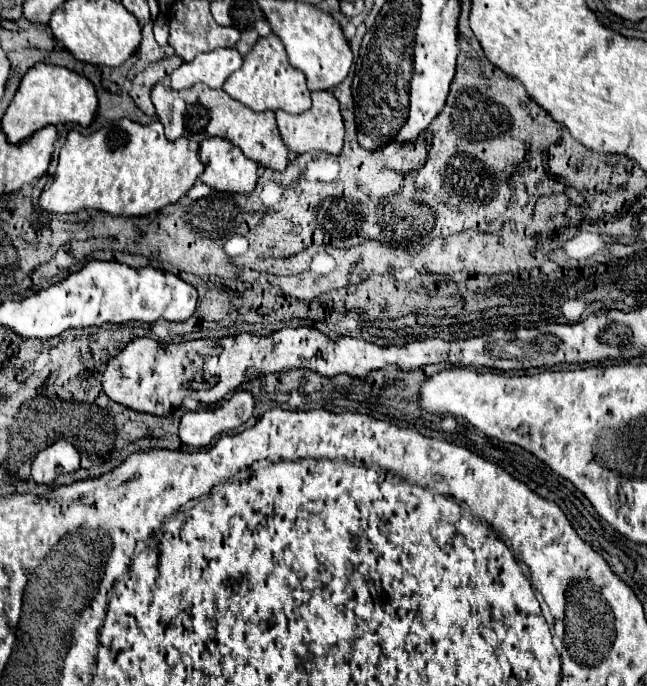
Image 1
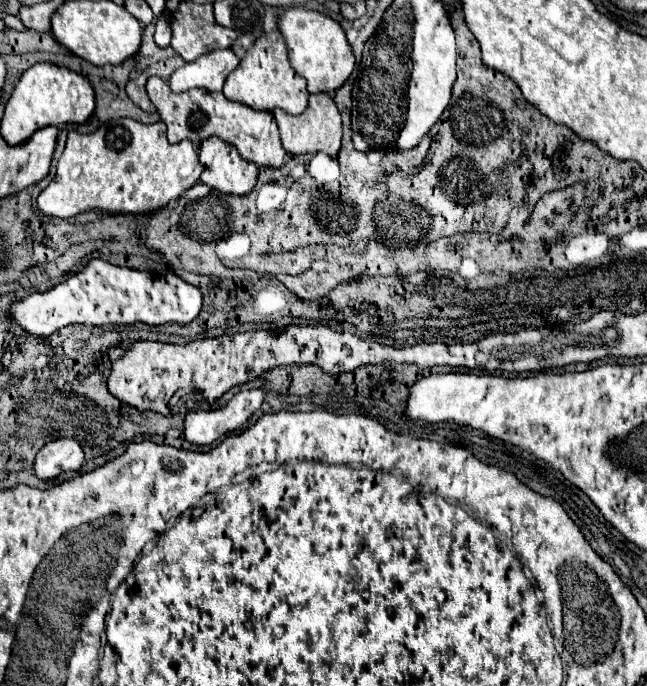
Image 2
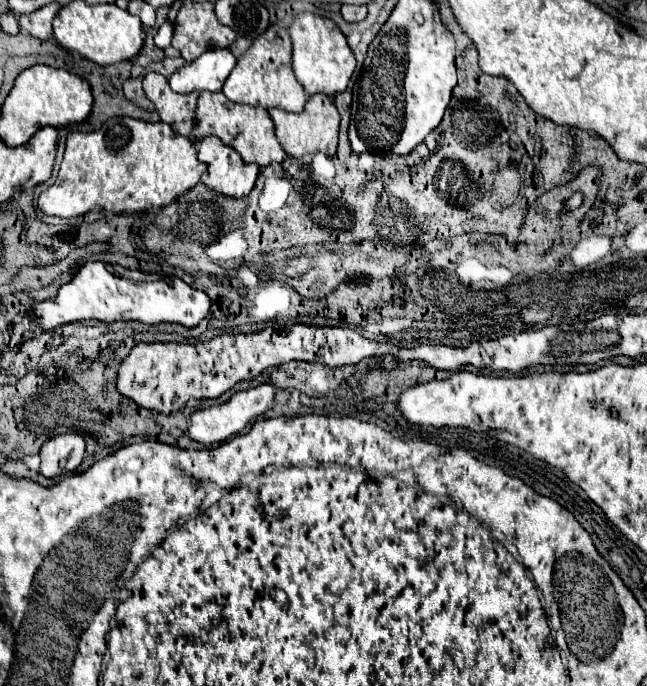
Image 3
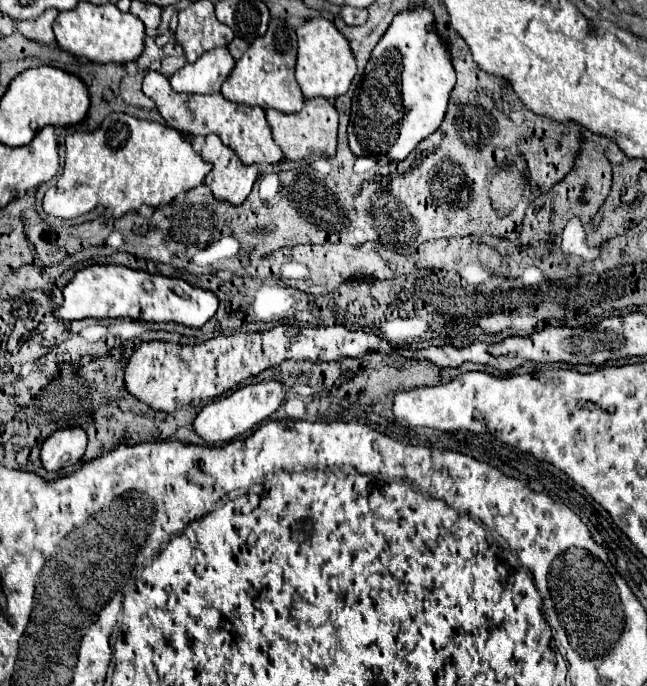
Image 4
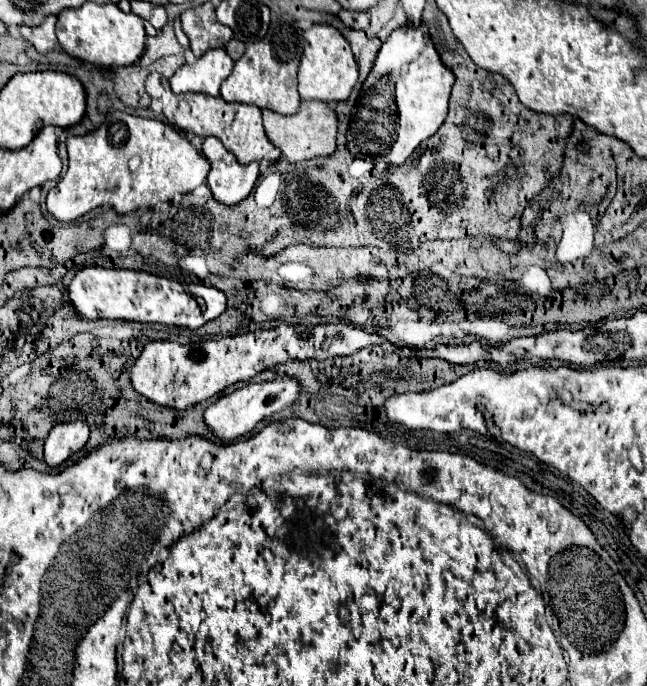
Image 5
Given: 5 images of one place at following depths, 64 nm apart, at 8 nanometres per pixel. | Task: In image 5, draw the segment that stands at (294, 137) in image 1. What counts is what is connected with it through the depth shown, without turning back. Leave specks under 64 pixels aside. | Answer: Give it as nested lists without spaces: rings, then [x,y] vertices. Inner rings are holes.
[[[302,102],[296,114],[284,116],[272,110],[262,110],[264,130],[268,140],[282,152],[288,162],[302,162],[316,156],[330,156],[336,150],[336,112],[330,104]]]

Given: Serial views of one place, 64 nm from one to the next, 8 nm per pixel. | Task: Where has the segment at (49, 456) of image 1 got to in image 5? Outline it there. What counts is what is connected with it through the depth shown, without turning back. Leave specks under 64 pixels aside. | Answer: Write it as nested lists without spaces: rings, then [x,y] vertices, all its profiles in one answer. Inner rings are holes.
[[[84,420],[76,422],[58,422],[46,438],[44,460],[50,466],[60,466],[74,452],[80,452],[90,436],[90,428]]]

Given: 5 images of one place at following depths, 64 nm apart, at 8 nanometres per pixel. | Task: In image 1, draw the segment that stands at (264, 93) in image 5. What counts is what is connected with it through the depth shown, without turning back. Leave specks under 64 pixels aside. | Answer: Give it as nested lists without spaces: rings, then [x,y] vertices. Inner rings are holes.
[[[276,34],[258,38],[254,48],[244,56],[244,64],[240,66],[240,70],[236,70],[224,82],[224,92],[256,112],[284,110],[288,114],[300,114],[310,108],[306,76],[290,66],[282,40]]]

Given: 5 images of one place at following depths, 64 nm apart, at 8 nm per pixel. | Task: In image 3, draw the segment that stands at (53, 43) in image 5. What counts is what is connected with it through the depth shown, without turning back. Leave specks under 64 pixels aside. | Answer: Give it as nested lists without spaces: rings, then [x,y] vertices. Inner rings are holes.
[[[48,4],[38,12],[18,16],[18,26],[22,32],[28,32],[40,40],[48,40],[52,38],[52,20],[58,14],[58,10],[60,10],[60,4]]]

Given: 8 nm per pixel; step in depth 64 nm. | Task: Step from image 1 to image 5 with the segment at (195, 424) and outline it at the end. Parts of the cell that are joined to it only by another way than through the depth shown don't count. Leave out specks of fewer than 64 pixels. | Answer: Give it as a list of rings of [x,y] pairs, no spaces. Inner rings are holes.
[[[282,378],[272,382],[250,382],[244,388],[234,390],[232,394],[222,396],[216,404],[208,406],[204,412],[204,422],[216,432],[222,440],[236,440],[236,432],[250,432],[260,420],[270,418],[272,414],[296,404],[304,392],[304,386],[296,378]]]

